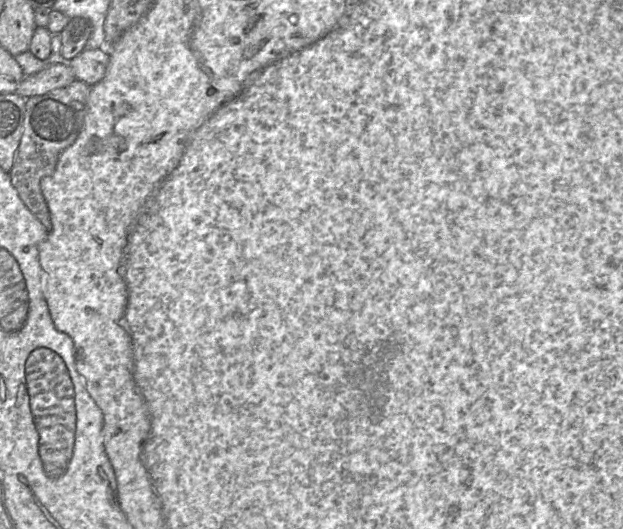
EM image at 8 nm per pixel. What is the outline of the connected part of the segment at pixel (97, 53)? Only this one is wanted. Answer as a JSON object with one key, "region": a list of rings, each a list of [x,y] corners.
{"region":[[[107,48],[84,49],[78,56],[66,62],[72,68],[77,80],[93,86],[105,76],[109,59]]]}

